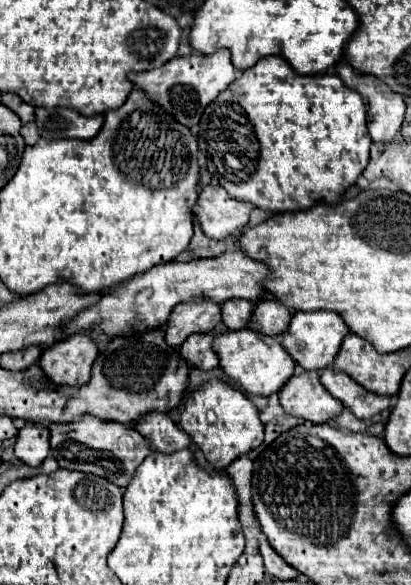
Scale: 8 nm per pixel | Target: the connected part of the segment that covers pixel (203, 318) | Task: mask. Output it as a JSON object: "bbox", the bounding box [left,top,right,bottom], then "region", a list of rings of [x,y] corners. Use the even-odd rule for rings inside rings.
{"bbox":[165,300,221,348],"region":[[[187,300],[185,304],[177,304],[177,308],[171,312],[165,340],[179,348],[189,334],[195,332],[211,332],[221,324],[221,304],[211,300]]]}

